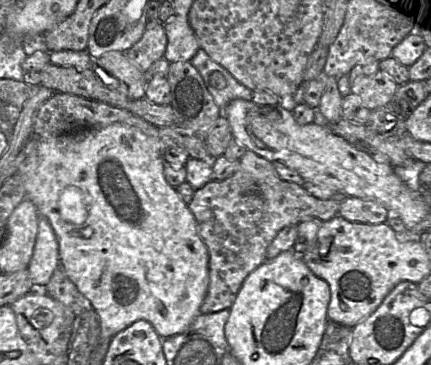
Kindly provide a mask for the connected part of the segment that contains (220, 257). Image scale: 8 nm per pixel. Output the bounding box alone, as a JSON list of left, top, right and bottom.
[188,149,340,314]

